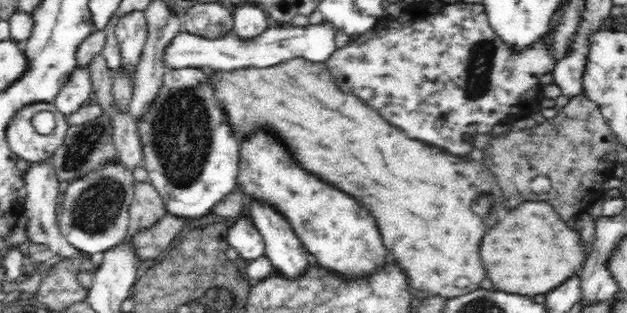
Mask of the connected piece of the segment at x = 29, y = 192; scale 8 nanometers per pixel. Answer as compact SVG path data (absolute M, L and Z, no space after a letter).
M52 160L43 162L40 165L30 165L23 173L25 180L25 198L23 199L22 215L26 218L25 232L28 244L42 244L51 250L56 256L72 257L78 254L78 251L68 242L58 226L58 179L52 167Z

